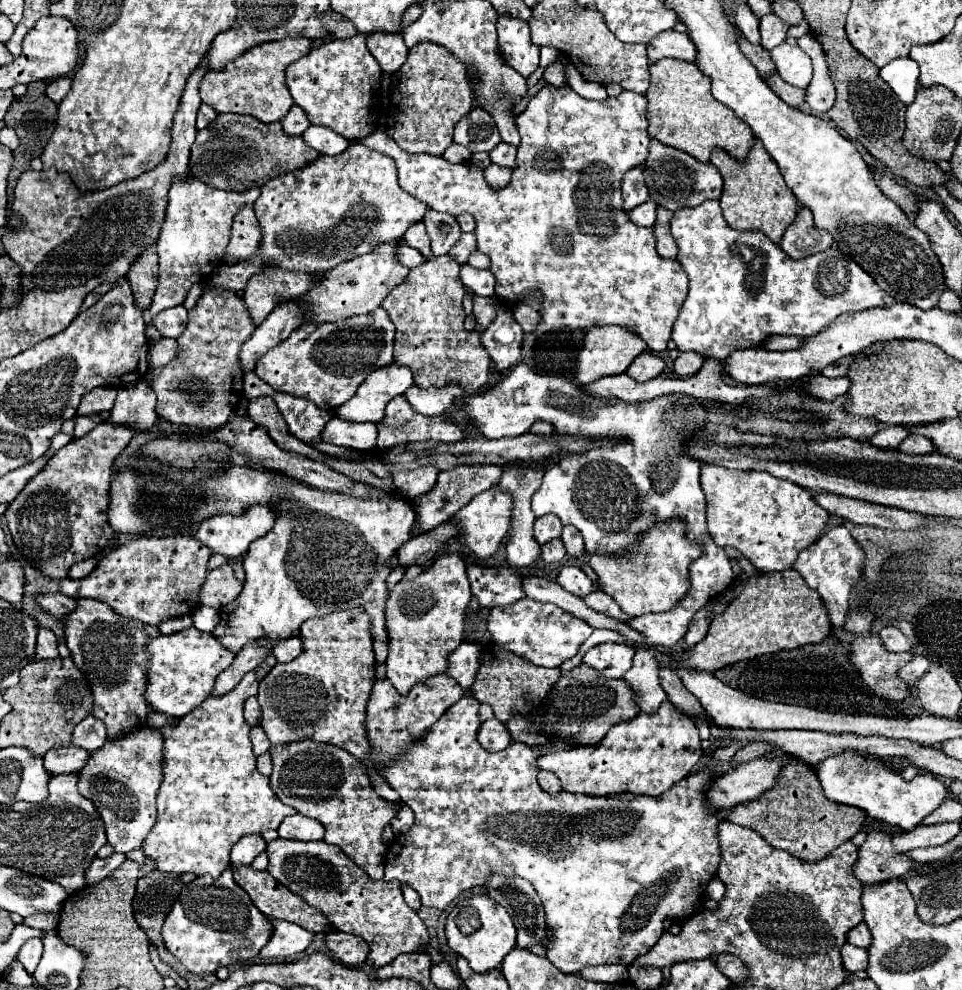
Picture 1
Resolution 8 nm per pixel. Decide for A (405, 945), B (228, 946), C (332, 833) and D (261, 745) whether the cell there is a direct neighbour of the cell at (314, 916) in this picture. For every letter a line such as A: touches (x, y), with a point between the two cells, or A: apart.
A: touches (300, 897)
B: touches (248, 894)
C: apart
D: apart

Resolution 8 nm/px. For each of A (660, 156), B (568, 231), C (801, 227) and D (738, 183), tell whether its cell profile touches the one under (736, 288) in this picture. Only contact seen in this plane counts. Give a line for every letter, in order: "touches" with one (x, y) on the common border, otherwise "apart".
A: touches (696, 205)
B: touches (686, 296)
C: touches (801, 257)
D: touches (743, 230)

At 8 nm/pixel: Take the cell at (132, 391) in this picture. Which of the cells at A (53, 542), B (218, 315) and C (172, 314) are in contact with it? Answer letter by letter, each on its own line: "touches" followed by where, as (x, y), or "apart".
A: touches (123, 423)
B: touches (155, 402)
C: apart

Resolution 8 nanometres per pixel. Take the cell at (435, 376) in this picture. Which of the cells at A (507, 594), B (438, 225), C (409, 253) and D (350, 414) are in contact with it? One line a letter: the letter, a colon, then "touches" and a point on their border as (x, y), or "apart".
A: apart
B: touches (440, 255)
C: touches (418, 265)
D: touches (408, 369)

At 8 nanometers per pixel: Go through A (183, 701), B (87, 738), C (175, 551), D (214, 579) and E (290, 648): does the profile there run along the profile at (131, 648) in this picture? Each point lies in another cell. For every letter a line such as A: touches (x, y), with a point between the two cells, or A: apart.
A: touches (148, 672)
B: touches (102, 723)
C: touches (116, 612)
D: apart
E: apart

